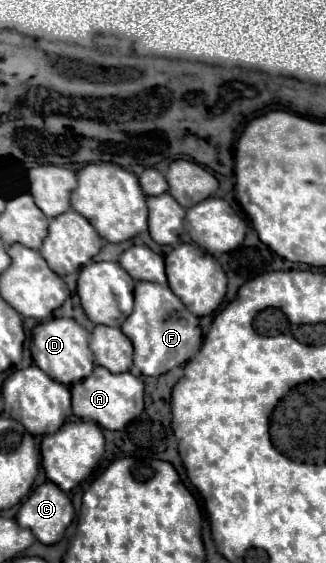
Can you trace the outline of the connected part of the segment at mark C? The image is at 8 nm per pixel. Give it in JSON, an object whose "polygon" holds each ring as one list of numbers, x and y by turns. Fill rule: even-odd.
{"polygon":[[52,482,38,486,16,514,16,522,32,530,42,544,58,542,72,518,74,508,70,498]]}

